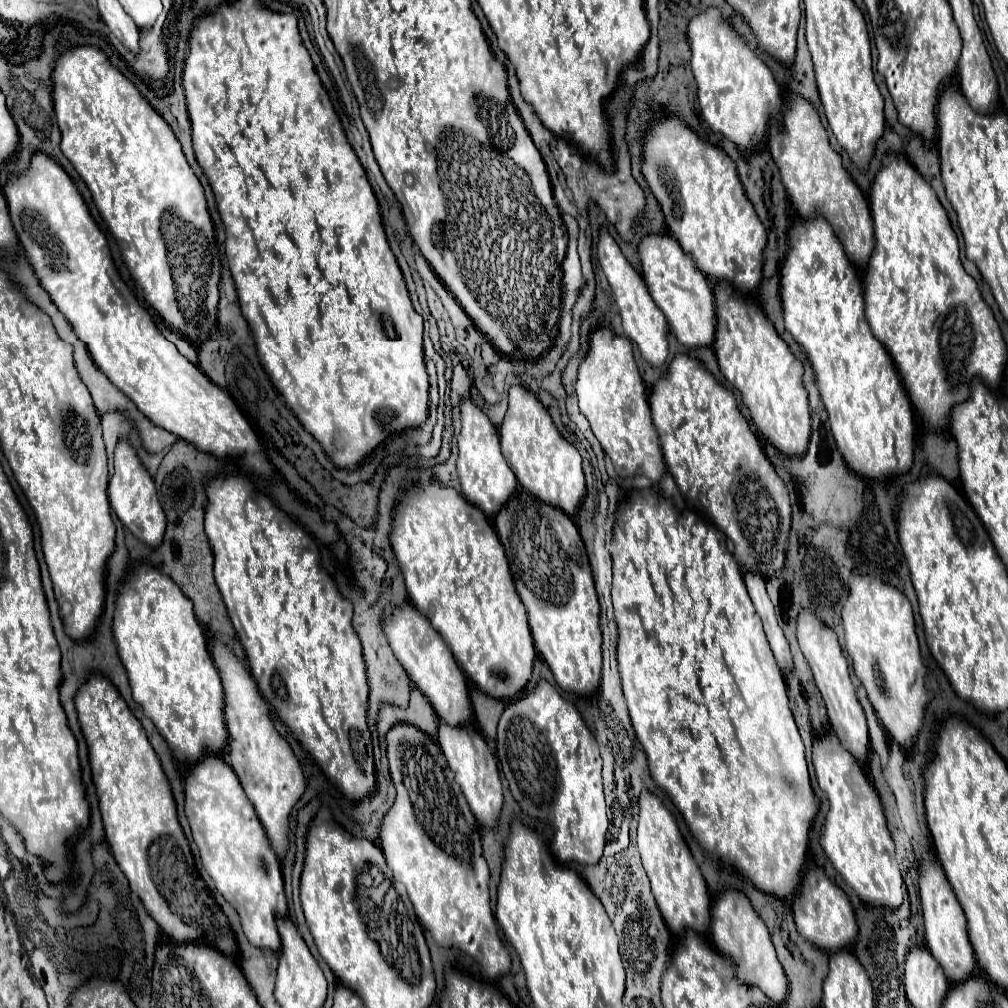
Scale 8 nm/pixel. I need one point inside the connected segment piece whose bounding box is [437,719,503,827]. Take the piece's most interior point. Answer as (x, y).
(474, 765)

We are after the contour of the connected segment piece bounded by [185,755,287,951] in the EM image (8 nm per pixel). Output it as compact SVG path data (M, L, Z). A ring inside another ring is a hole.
M205 755L185 771L185 815L199 847L201 863L213 879L217 891L239 913L241 927L251 945L279 951L281 939L275 913L287 913L279 859L253 811L241 783L229 763L219 755Z

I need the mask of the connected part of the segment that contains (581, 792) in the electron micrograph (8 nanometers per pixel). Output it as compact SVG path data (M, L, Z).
M541 679L533 691L505 707L497 729L497 755L503 767L503 775L509 781L509 789L521 809L535 819L549 819L555 827L555 835L551 839L553 855L561 863L575 861L581 865L597 865L603 857L605 837L609 829L601 779L603 761L597 739L585 725L577 707L565 701L549 681Z

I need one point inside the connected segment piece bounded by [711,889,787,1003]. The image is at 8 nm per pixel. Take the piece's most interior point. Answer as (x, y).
(738, 932)

